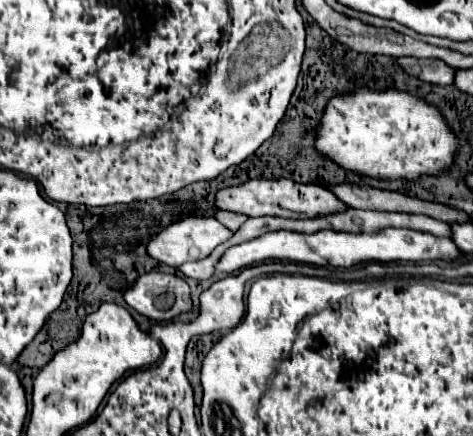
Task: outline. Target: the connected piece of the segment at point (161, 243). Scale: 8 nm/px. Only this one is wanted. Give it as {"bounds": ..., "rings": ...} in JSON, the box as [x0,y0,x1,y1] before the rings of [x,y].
{"bounds":[147,216,231,266],"rings":[[[187,216],[167,228],[163,228],[149,244],[147,244],[147,252],[167,264],[167,266],[181,266],[183,262],[191,262],[191,260],[201,260],[207,258],[207,254],[211,254],[219,244],[223,244],[227,238],[231,238],[231,230],[227,230],[221,222],[217,222],[215,218],[199,218],[199,216]]]}

